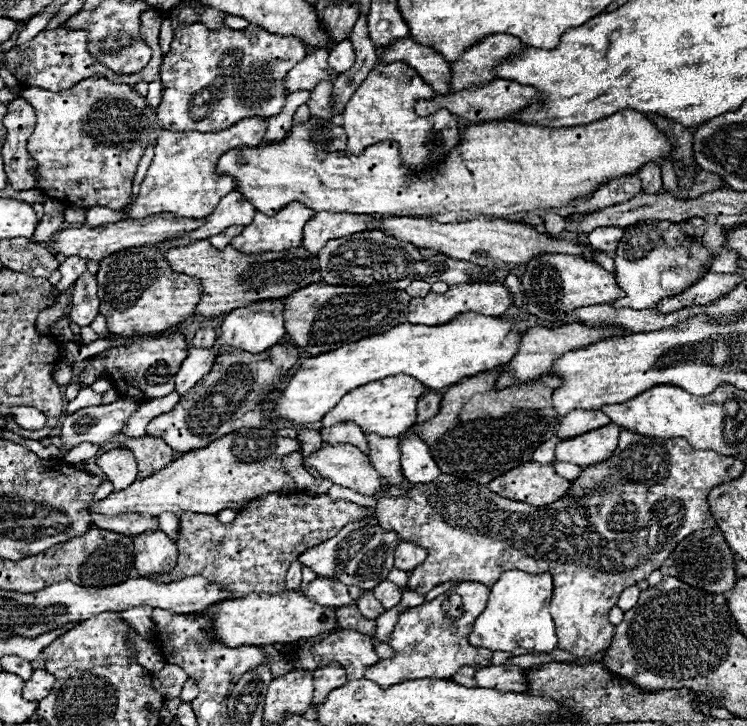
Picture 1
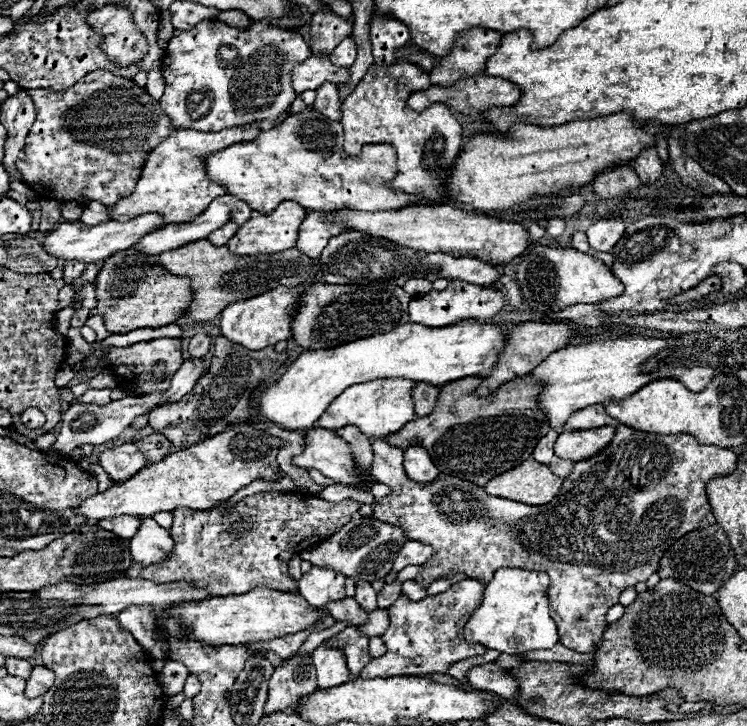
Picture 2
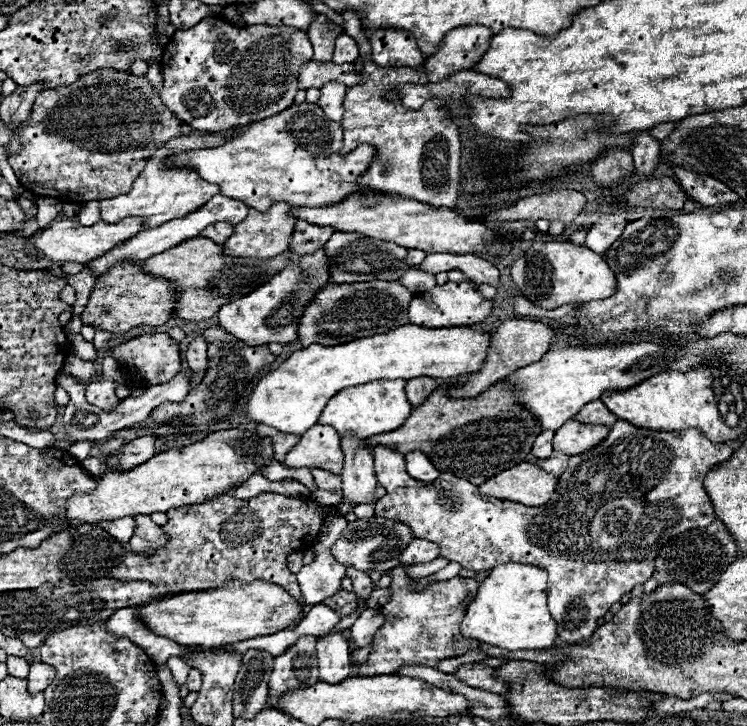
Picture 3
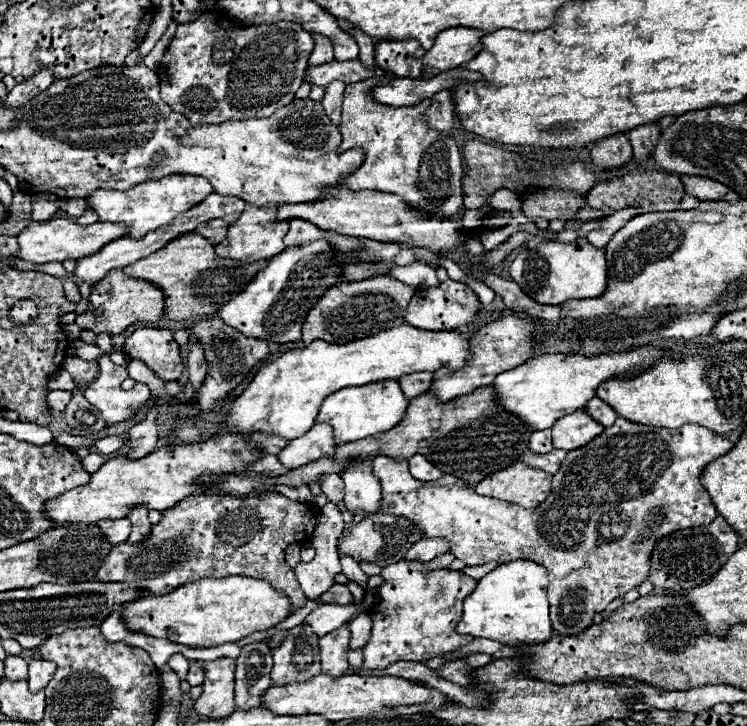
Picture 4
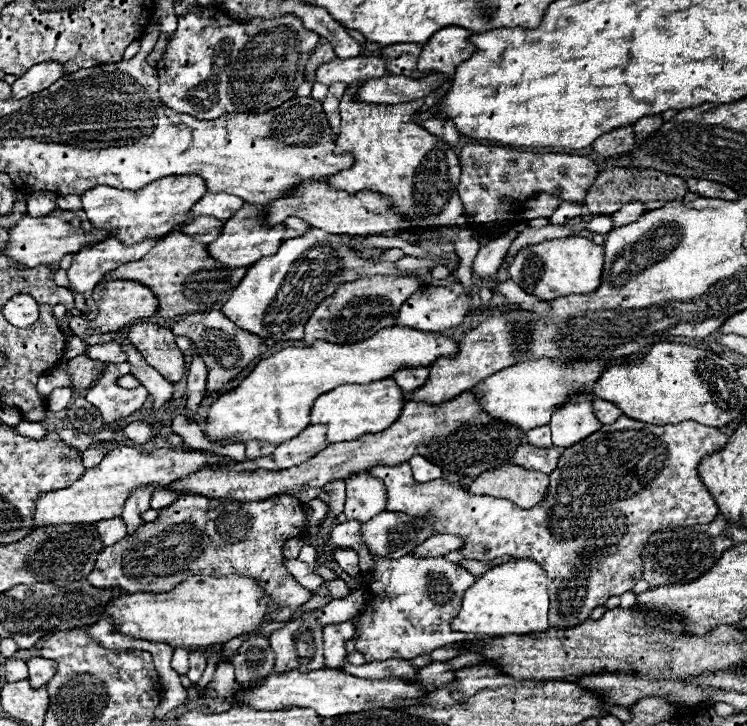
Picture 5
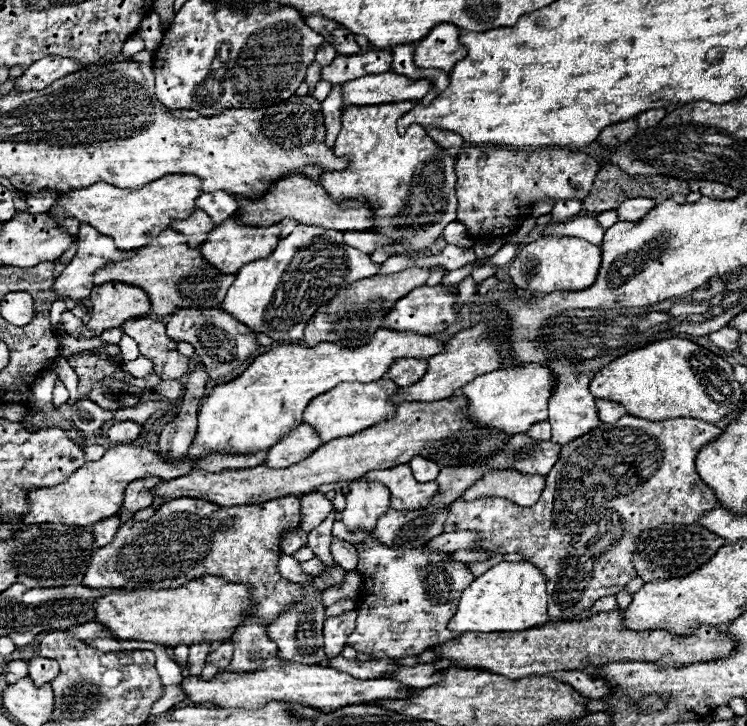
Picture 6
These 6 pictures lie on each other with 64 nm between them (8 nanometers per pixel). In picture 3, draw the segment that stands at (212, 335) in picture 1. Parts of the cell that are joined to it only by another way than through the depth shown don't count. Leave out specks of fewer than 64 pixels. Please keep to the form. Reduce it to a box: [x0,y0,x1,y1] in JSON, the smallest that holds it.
[186,336,206,378]

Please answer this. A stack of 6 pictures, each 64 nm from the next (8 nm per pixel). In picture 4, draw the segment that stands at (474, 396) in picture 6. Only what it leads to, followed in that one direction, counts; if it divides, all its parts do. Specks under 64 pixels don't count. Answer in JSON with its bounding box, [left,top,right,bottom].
[492,346,658,430]

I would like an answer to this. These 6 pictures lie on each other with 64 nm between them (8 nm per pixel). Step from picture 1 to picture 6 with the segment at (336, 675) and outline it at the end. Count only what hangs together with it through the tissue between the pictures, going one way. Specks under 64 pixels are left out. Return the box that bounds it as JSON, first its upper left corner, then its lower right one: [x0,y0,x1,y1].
[324,610,356,658]

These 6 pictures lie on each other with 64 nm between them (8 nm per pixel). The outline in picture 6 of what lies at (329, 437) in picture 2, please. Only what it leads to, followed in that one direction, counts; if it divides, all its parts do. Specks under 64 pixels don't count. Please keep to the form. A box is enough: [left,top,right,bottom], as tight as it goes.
[264,424,322,468]

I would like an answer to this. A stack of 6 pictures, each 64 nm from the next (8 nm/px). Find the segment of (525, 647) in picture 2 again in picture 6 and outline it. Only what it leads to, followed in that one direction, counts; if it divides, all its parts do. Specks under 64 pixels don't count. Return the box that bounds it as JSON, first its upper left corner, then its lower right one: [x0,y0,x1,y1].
[448,562,548,632]

